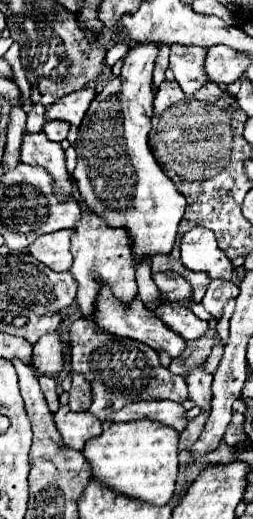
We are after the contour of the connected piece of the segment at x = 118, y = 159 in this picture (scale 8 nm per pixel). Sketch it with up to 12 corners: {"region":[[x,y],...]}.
{"region":[[157,43],[129,49],[73,143],[85,205],[169,255],[185,197],[147,143]]}

